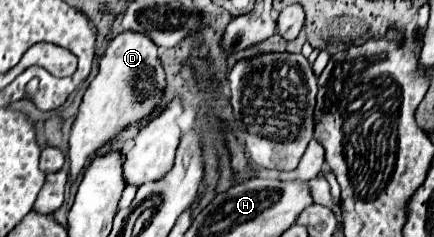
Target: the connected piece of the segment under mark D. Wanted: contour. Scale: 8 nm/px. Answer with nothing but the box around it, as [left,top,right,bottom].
[70,31,166,179]

